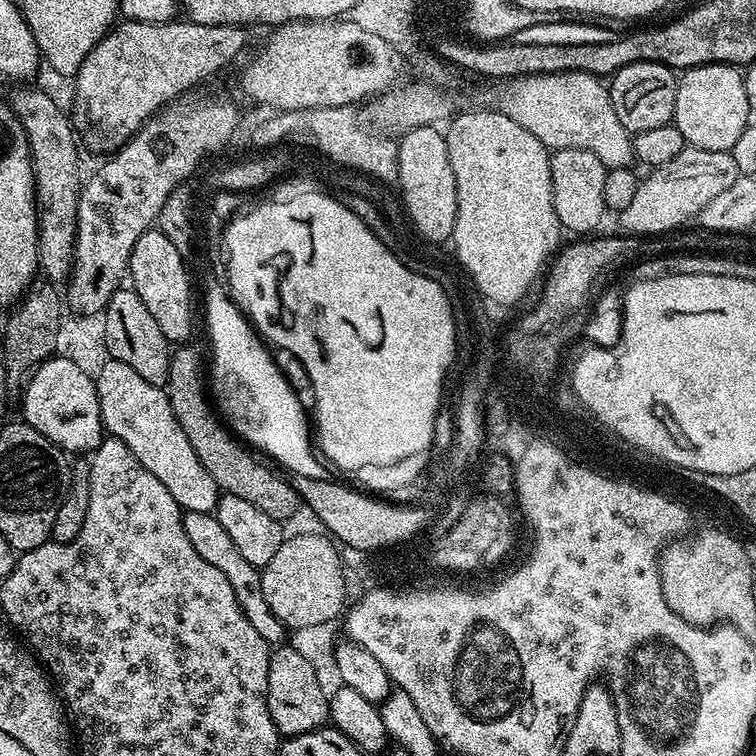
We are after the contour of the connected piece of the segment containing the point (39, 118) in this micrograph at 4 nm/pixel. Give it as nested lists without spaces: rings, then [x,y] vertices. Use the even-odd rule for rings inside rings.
[[[20,86],[10,96],[12,113],[20,119],[32,155],[32,173],[36,179],[38,201],[38,265],[39,271],[49,281],[67,281],[72,275],[72,259],[76,245],[76,219],[78,198],[82,187],[80,152],[76,149],[78,136],[72,133],[73,121],[47,96],[34,86]]]

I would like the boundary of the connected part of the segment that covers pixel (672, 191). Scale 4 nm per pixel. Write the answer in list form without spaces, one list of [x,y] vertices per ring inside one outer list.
[[[685,146],[678,158],[666,162],[666,166],[651,169],[647,175],[637,183],[630,206],[618,213],[618,220],[625,228],[621,229],[636,238],[655,238],[683,229],[687,220],[695,221],[706,202],[714,202],[722,190],[736,181],[738,165],[731,152]]]

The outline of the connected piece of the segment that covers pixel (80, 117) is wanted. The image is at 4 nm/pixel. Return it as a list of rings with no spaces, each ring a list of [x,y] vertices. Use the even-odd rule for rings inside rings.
[[[124,20],[105,32],[101,40],[88,51],[87,58],[74,77],[76,83],[74,120],[79,127],[80,124],[84,127],[83,143],[85,140],[90,147],[97,148],[98,151],[104,152],[103,154],[121,148],[148,123],[153,114],[159,113],[169,102],[188,94],[183,92],[190,91],[207,76],[222,71],[243,50],[244,43],[248,40],[247,34],[244,33],[247,31],[239,24],[202,26],[191,22],[180,23],[155,24]]]

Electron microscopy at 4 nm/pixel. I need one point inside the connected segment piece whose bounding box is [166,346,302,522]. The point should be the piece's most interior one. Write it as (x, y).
(237, 473)

